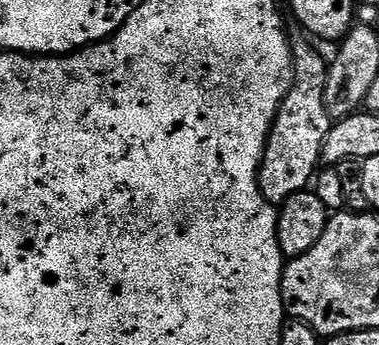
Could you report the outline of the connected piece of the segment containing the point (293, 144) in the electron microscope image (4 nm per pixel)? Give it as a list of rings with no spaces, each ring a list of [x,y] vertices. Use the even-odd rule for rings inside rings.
[[[307,37],[292,42],[296,79],[282,100],[268,137],[268,147],[260,165],[260,191],[270,203],[285,202],[290,196],[307,191],[324,157],[326,136],[334,119],[326,112],[326,80],[329,63],[311,46]]]

